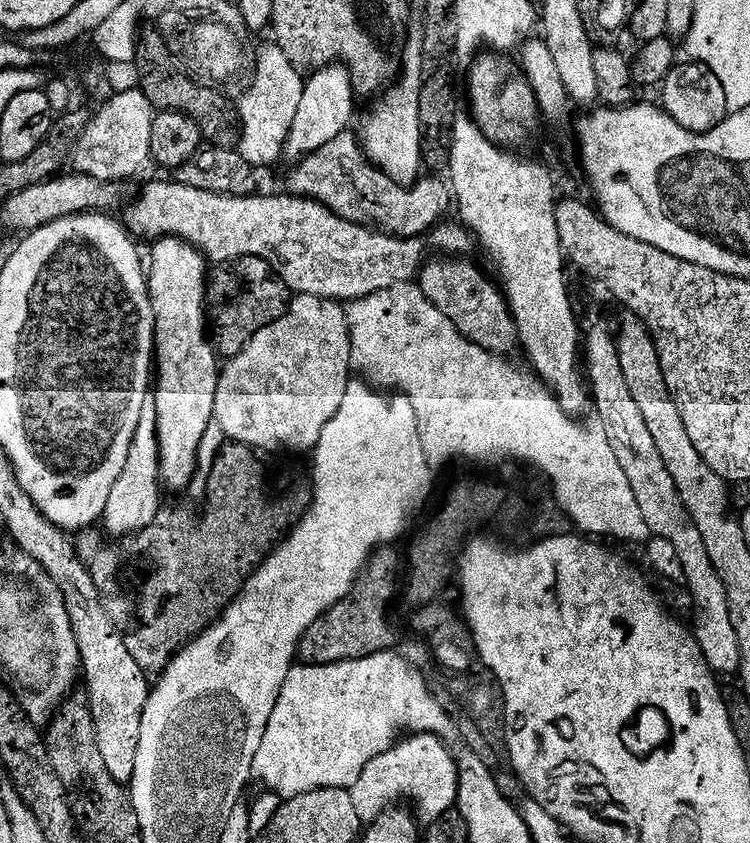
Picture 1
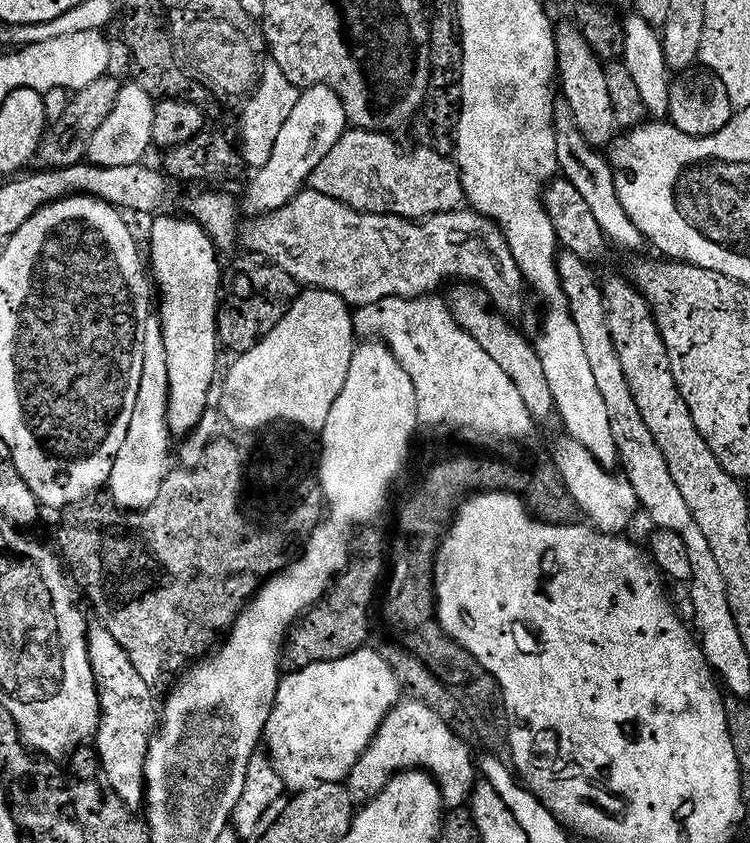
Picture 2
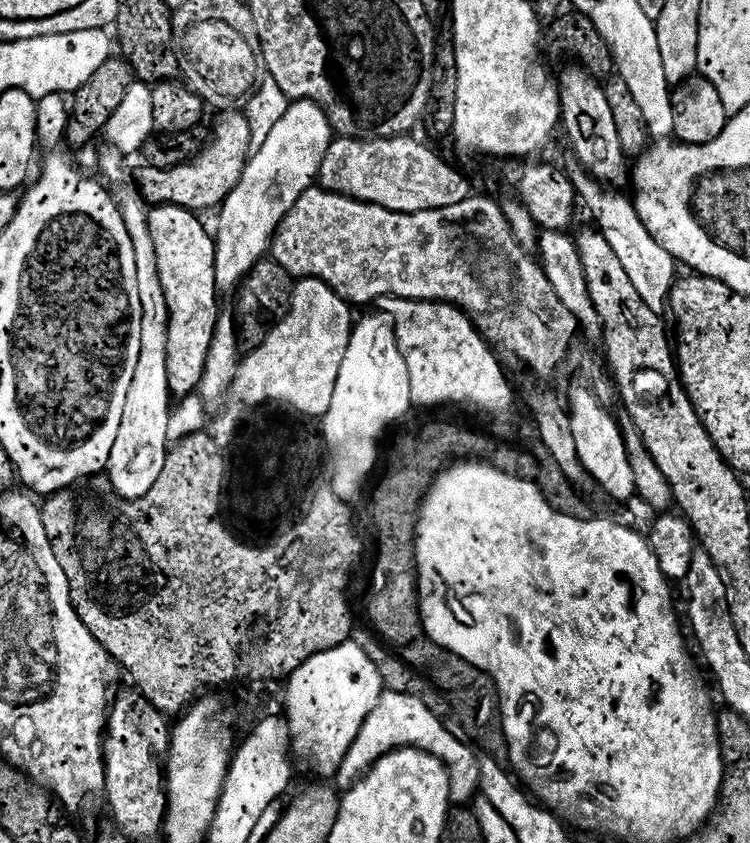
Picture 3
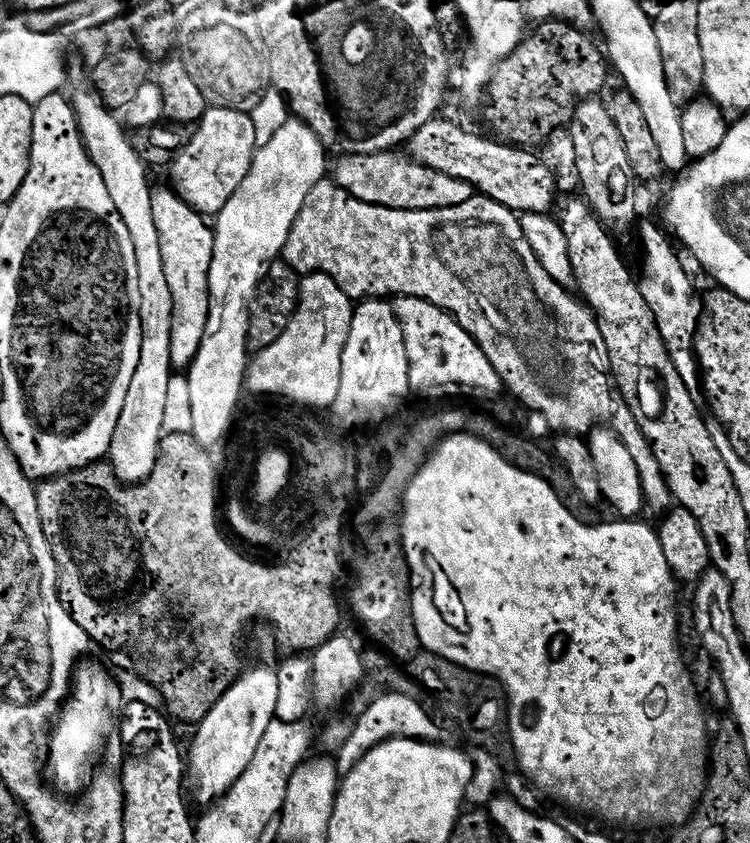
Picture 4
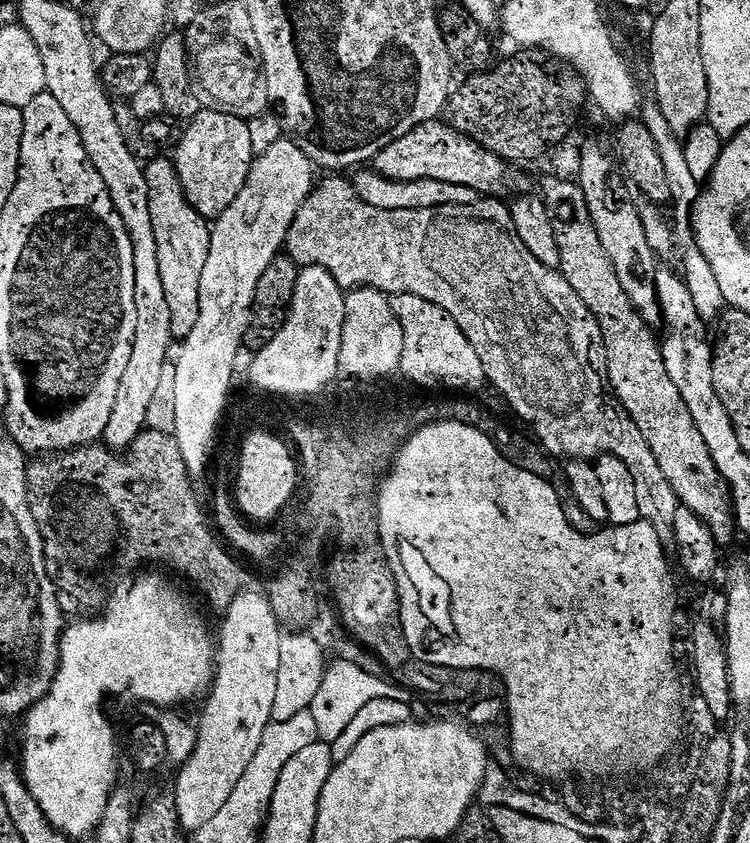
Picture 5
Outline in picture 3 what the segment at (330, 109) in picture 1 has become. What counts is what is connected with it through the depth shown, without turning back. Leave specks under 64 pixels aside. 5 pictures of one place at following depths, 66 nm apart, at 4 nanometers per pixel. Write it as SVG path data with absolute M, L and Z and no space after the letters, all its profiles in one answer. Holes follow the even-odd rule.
M309 100L289 103L286 114L276 123L274 130L267 136L262 150L251 155L241 180L219 209L220 229L215 229L216 241L216 287L221 293L235 293L248 278L248 273L269 255L272 241L280 229L280 223L288 217L290 210L302 198L302 194L317 183L320 167L332 145L334 133L332 124L324 109Z

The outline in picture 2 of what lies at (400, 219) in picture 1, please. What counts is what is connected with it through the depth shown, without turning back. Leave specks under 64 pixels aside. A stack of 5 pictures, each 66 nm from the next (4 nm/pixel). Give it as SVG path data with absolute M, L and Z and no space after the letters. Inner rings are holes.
M361 128L345 131L344 136L318 162L312 171L311 191L326 194L326 198L334 198L346 206L359 212L369 212L379 216L401 216L404 220L422 221L429 216L437 216L440 212L455 212L465 203L464 187L460 182L460 170L451 159L434 154L434 150L413 147L413 152L403 152L392 141L391 135L382 132L364 132Z

